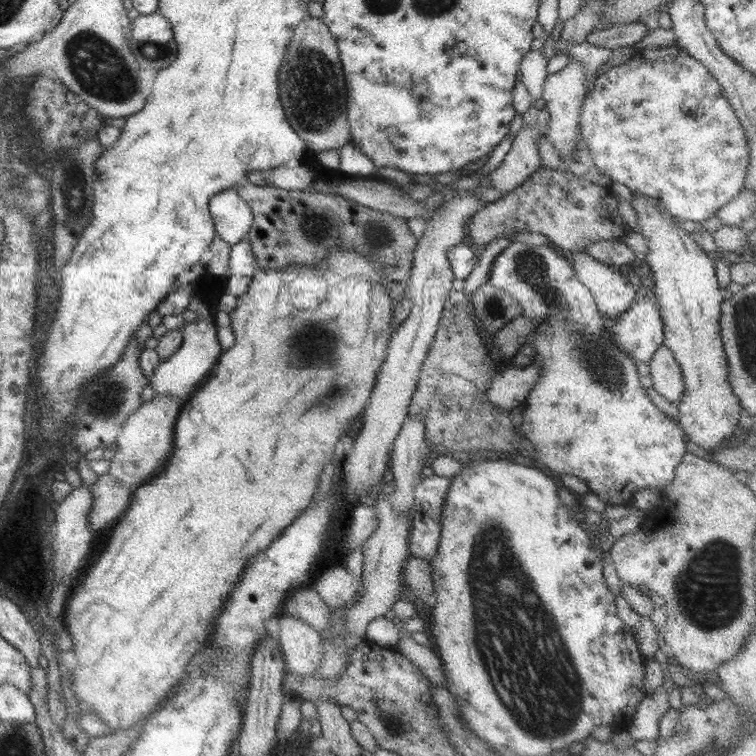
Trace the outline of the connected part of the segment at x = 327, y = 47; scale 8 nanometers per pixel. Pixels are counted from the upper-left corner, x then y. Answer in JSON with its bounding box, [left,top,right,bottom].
[279,16,351,152]

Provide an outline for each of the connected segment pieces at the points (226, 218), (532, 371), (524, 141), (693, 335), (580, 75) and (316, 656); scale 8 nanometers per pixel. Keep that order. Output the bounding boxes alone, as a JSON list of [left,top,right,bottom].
[[209,188,253,244],[486,365,542,411],[489,127,542,195],[629,194,743,452],[542,55,586,158],[279,615,323,676]]

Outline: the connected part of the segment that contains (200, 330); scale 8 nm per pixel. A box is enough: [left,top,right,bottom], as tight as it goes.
[149,313,222,407]

